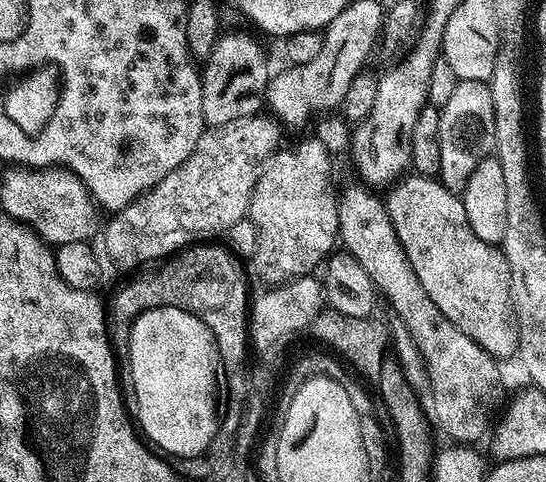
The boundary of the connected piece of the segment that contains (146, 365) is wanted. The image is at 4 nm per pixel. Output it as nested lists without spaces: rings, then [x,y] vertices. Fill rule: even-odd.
[[[178,308],[148,309],[131,325],[130,359],[141,434],[174,459],[207,454],[219,427],[220,411],[214,408],[215,343],[201,317]]]

